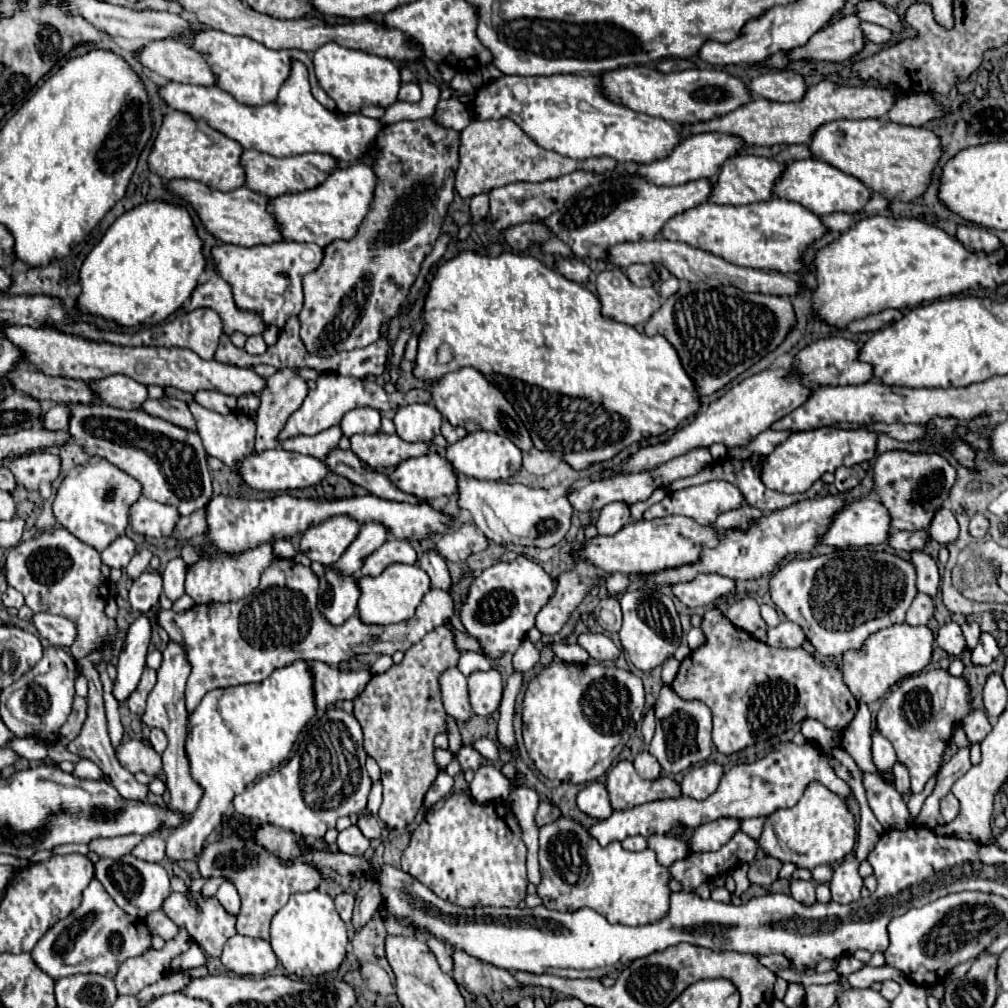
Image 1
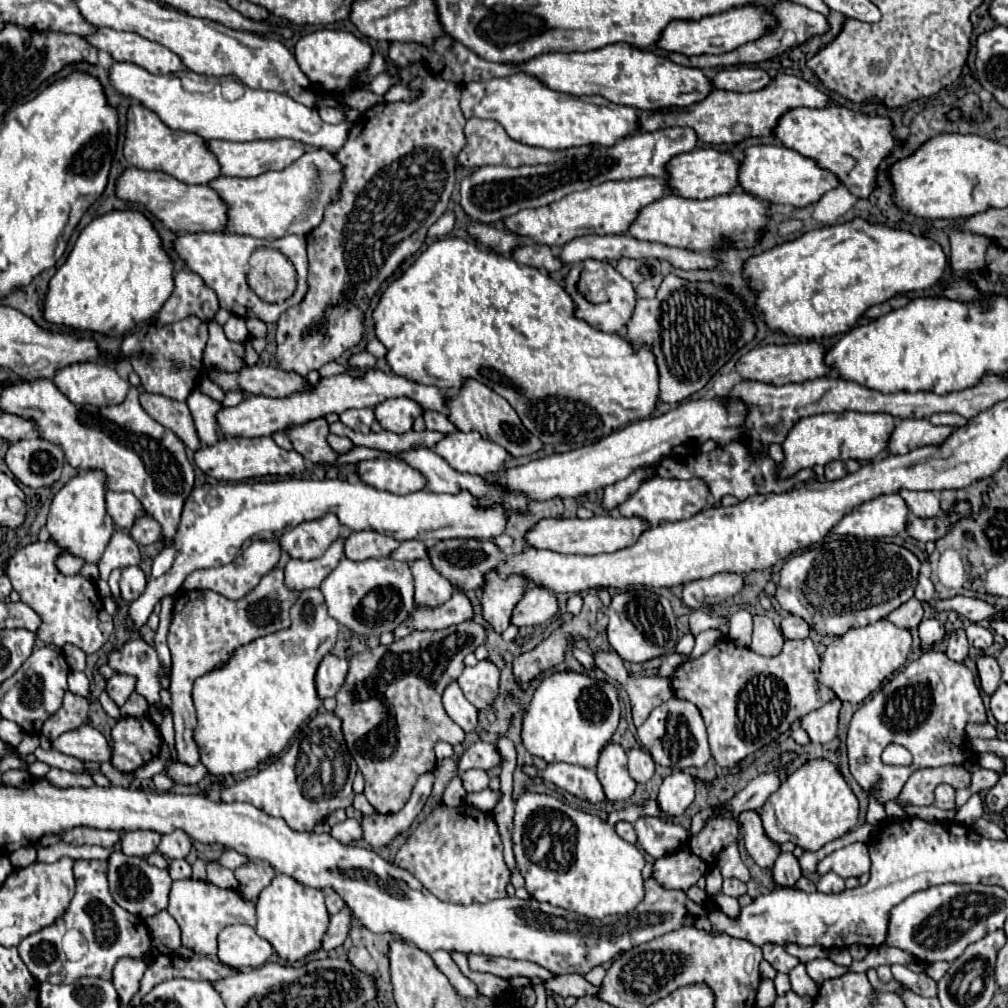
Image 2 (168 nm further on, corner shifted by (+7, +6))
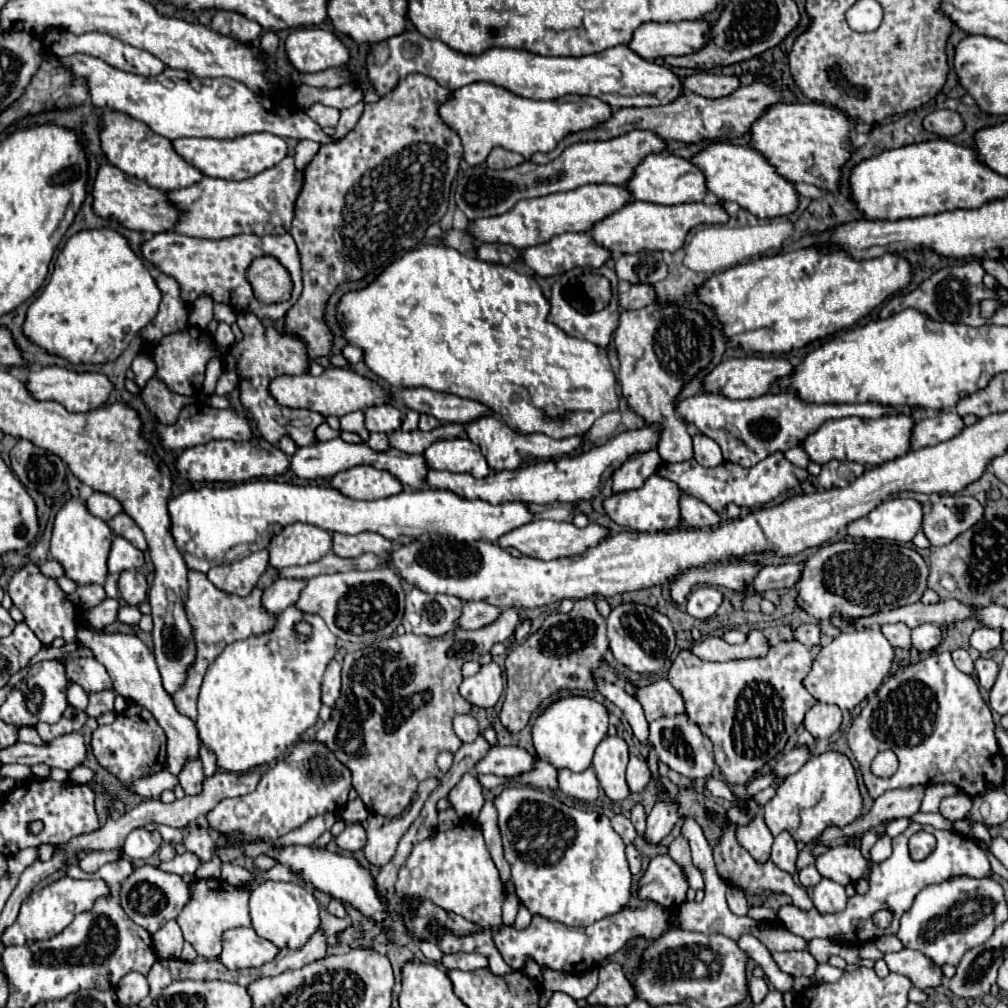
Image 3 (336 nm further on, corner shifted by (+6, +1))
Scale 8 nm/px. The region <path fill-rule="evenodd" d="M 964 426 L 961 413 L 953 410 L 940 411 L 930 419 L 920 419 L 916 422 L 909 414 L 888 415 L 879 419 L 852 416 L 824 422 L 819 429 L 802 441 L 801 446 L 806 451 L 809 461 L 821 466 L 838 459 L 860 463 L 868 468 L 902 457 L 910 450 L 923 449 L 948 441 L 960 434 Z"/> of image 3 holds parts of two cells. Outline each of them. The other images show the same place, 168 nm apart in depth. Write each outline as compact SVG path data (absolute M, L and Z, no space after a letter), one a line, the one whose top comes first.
M953 410L940 411L930 419L920 419L911 428L911 450L948 441L960 434L964 426L961 413Z
M909 414L888 415L879 419L855 416L832 419L824 422L814 433L810 433L801 446L809 461L821 466L838 459L860 463L868 468L882 465L908 453L911 450L911 428L914 425L914 418Z

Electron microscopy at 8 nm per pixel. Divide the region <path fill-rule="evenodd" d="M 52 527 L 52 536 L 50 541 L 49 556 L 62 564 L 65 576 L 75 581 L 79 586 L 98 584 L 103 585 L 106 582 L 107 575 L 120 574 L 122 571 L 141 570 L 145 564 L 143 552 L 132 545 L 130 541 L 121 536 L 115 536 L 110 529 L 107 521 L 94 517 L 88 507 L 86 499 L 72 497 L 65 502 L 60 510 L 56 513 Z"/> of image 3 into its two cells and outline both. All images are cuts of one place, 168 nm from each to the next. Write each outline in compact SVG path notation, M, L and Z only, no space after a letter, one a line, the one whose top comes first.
M72 497L65 502L56 513L52 527L49 556L62 564L65 576L75 581L79 586L106 582L107 559L111 551L113 532L107 521L94 517L88 507L86 499Z
M113 536L111 551L107 559L109 574L120 574L122 571L141 570L145 564L143 552L121 536Z

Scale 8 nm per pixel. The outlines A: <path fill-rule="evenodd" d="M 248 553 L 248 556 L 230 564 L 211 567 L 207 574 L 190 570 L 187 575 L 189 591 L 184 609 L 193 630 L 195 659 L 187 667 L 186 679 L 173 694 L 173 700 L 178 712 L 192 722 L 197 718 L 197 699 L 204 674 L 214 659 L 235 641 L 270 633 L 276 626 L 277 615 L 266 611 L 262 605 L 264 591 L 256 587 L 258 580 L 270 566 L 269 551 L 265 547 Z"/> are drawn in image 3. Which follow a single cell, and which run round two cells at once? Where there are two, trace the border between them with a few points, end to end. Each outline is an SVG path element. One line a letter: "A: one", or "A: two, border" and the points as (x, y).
A: two, border (207, 574), (207, 578), (219, 590), (230, 594), (245, 596), (256, 587)

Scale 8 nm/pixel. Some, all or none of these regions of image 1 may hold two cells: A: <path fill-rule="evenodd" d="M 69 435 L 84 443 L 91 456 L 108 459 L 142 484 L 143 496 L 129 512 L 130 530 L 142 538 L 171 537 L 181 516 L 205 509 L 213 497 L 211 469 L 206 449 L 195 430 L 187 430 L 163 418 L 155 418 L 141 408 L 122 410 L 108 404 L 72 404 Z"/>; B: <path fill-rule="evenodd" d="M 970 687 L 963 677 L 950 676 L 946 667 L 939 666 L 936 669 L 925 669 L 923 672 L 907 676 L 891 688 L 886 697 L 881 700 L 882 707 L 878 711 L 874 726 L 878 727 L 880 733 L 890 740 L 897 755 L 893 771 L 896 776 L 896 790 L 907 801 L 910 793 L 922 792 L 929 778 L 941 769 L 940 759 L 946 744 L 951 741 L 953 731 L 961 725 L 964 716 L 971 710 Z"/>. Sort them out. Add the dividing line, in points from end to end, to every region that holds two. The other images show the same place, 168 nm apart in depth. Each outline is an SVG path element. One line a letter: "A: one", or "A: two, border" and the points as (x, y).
A: two, border (143, 496), (163, 503), (171, 503), (181, 515)
B: two, border (897, 761), (900, 760), (907, 768), (910, 792)

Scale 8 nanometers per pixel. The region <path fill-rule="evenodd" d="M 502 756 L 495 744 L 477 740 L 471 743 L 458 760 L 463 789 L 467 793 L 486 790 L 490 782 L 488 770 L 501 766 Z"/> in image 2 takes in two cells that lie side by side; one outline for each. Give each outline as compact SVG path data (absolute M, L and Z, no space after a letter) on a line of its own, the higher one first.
M477 740L477 742L471 743L461 755L458 760L458 769L460 773L475 768L488 772L501 764L502 756L500 756L496 745Z
M478 768L465 770L465 772L460 773L460 777L463 789L467 793L482 792L488 788L490 782L490 777L487 775L487 772Z

